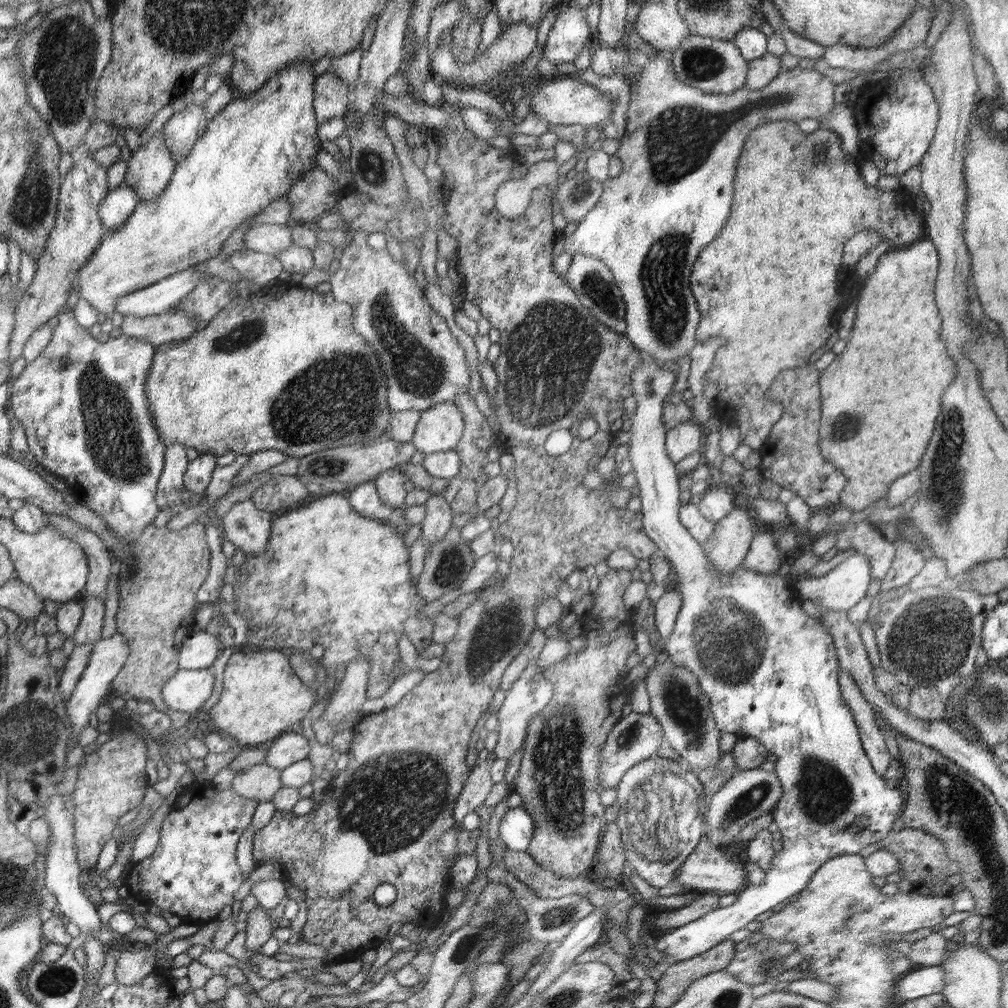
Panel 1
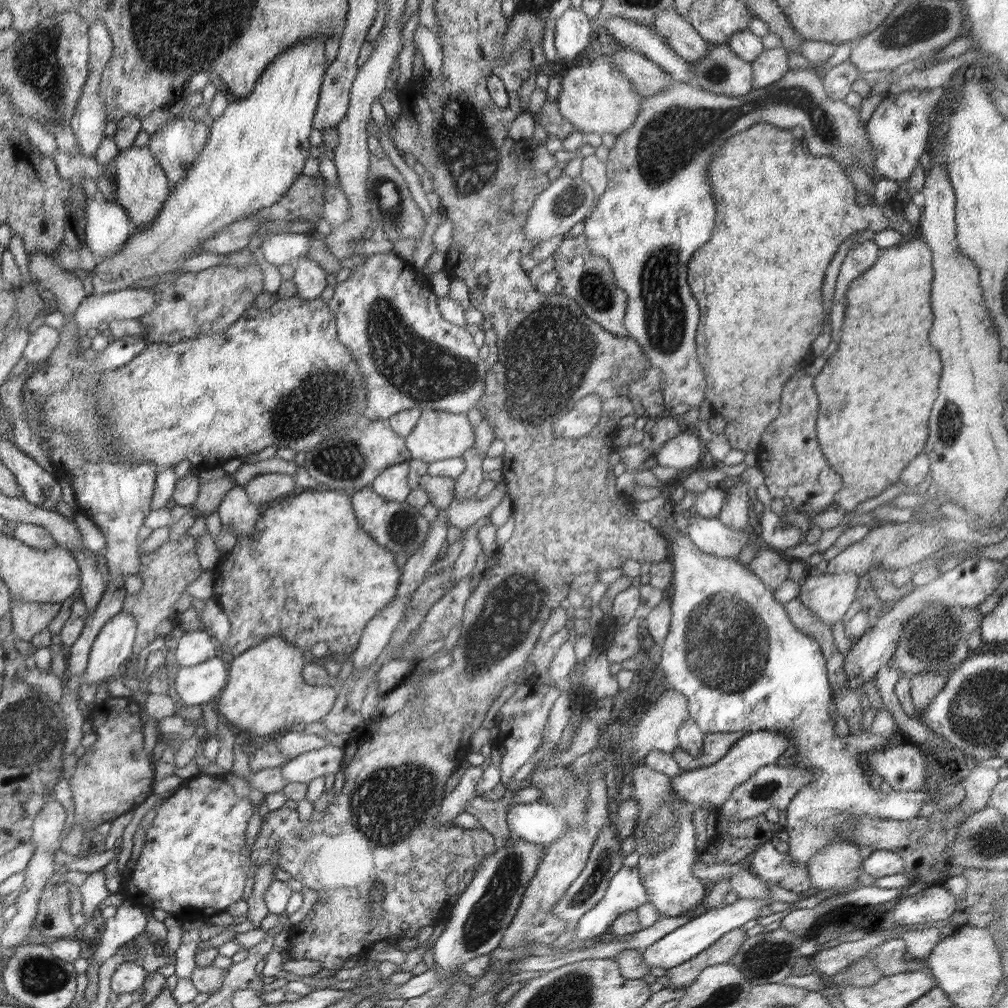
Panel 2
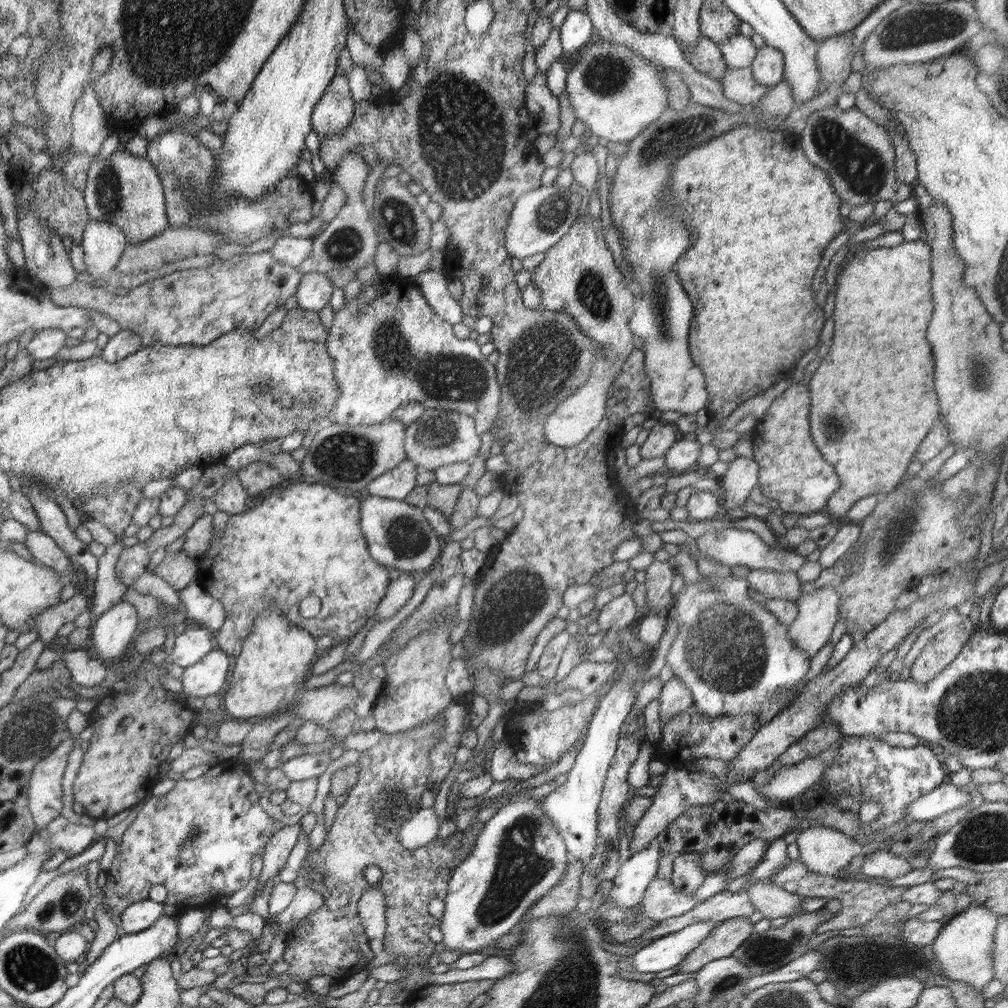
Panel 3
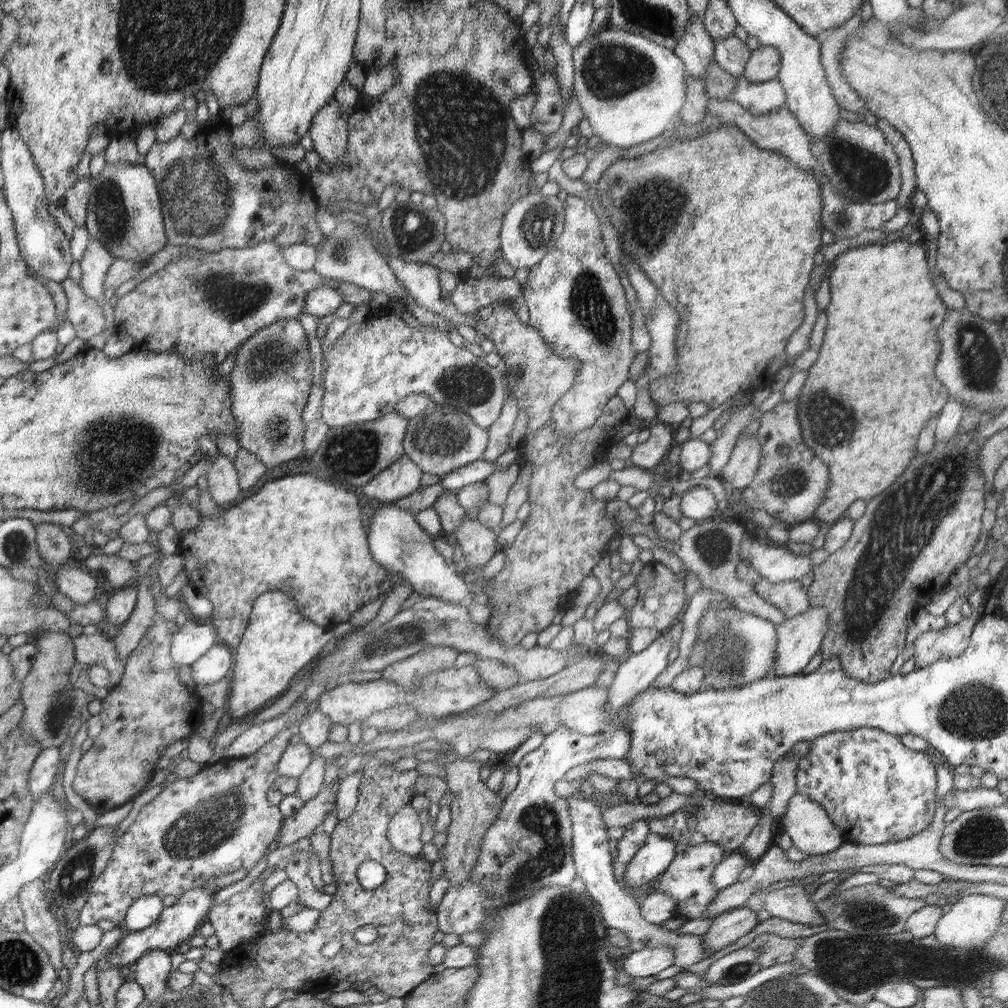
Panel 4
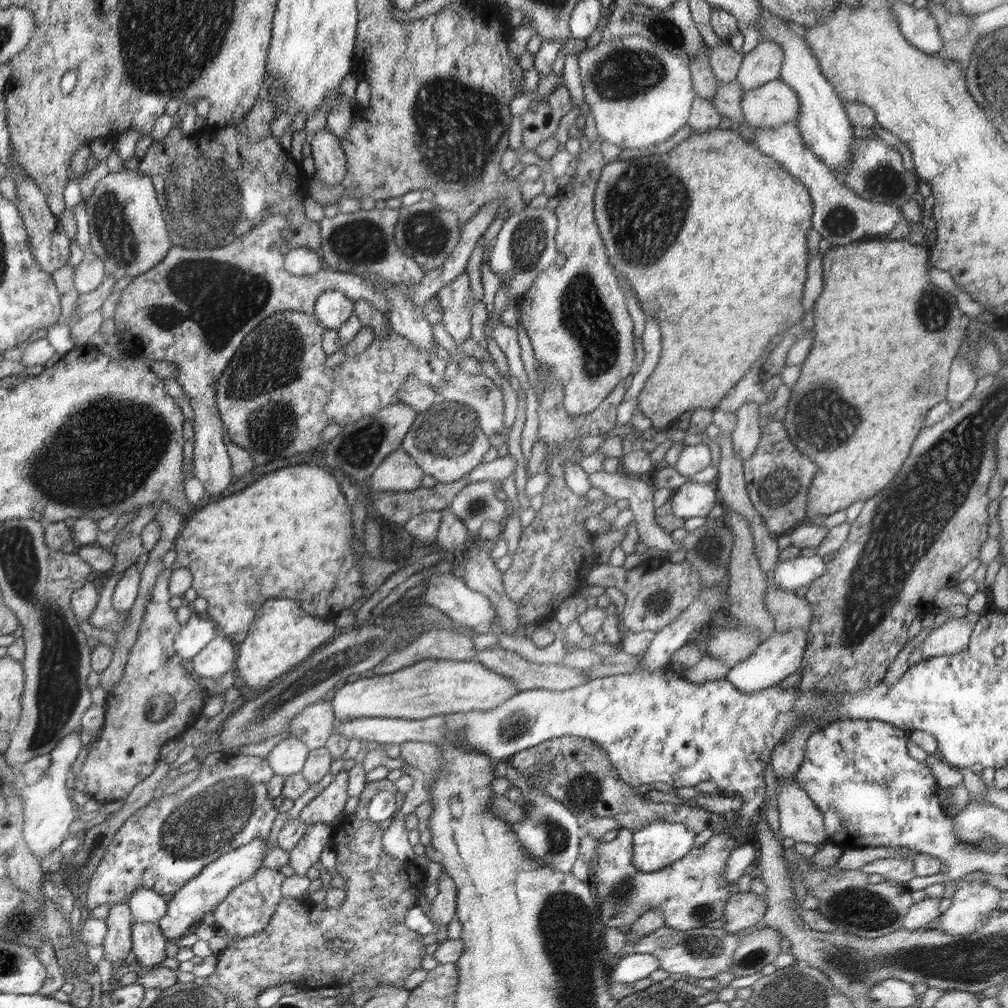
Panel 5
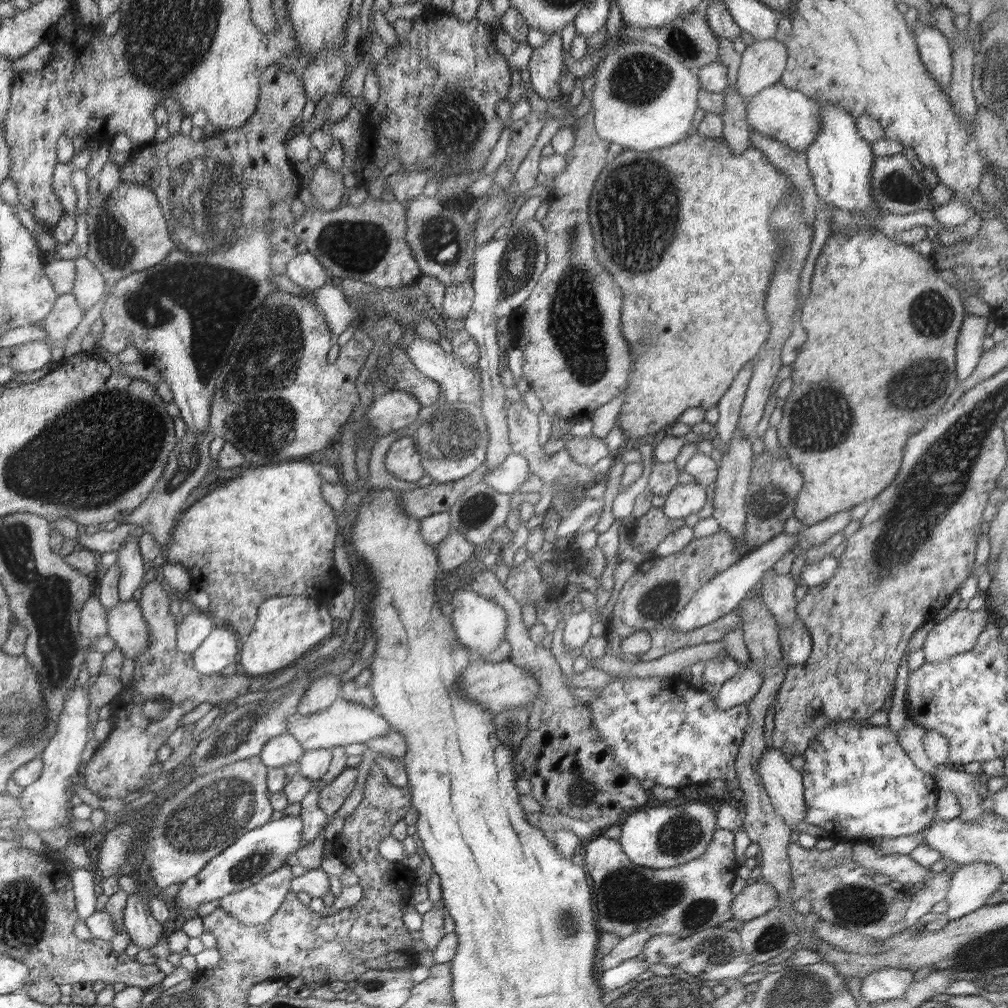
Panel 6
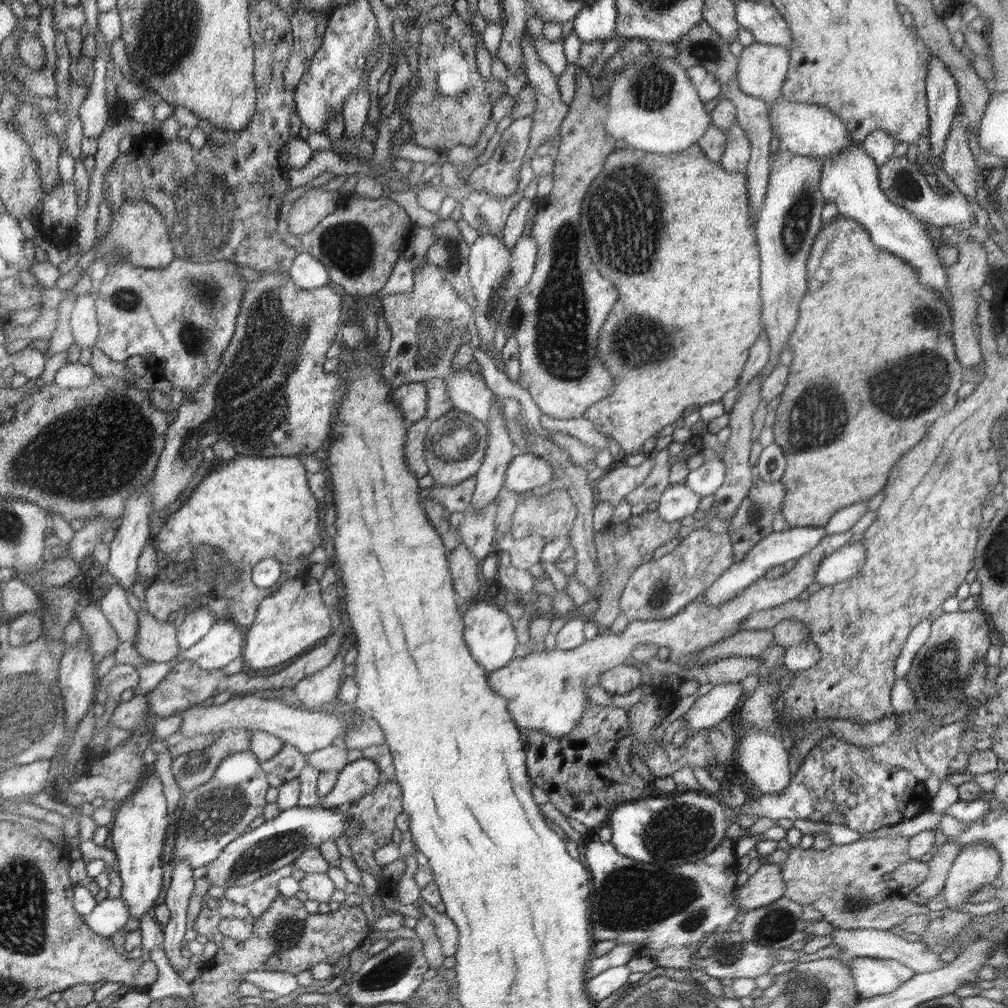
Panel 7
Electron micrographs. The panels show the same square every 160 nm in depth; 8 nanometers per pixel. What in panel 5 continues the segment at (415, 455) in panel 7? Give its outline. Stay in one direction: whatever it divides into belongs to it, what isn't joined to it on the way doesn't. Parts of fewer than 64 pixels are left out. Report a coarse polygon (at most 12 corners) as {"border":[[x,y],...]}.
{"border":[[401,447],[371,475],[367,492],[422,487],[419,464]]}

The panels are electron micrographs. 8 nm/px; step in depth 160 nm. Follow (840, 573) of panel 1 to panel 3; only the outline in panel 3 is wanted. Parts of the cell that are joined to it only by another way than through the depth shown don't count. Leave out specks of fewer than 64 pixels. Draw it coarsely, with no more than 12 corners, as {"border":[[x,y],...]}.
{"border":[[833,586],[803,590],[787,637],[812,658],[839,620]]}

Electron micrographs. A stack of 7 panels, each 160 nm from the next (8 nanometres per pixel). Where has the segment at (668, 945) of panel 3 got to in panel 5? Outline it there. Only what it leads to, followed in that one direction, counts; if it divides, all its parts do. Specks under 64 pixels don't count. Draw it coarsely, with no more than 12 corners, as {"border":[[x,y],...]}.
{"border":[[644,952],[616,962],[612,982],[630,984],[658,968],[656,956]]}

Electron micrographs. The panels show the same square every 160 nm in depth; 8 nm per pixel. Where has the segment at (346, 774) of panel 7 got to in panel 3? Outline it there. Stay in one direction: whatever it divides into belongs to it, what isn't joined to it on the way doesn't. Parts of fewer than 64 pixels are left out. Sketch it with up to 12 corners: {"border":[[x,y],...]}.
{"border":[[301,823],[284,826],[263,852],[256,891],[280,873],[302,831]]}

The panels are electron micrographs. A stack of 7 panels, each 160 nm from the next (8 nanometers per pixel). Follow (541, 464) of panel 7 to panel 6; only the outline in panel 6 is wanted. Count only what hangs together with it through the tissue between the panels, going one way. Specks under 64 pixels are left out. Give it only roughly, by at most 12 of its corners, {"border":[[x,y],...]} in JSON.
{"border":[[512,454],[483,481],[512,495],[529,480],[528,462]]}

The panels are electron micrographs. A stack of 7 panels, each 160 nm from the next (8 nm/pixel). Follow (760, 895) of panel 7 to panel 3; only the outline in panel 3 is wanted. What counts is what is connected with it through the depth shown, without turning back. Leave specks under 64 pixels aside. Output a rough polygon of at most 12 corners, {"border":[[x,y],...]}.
{"border":[[747,918],[723,921],[692,950],[677,973],[728,958],[753,934]]}

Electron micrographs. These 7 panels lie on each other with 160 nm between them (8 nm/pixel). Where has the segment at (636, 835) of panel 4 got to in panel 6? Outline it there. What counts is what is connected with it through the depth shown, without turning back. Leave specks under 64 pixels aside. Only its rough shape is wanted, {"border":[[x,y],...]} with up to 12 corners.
{"border":[[735,834],[664,870],[582,851],[599,927],[684,939],[733,919]]}

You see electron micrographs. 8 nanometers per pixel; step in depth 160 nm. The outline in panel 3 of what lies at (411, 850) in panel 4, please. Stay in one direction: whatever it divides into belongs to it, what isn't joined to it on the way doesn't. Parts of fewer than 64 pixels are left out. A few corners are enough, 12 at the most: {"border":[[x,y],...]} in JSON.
{"border":[[432,807],[403,822],[398,837],[417,851],[436,840],[440,821]]}

